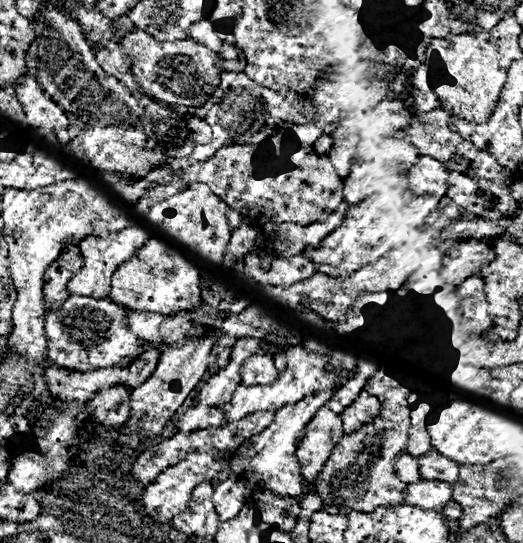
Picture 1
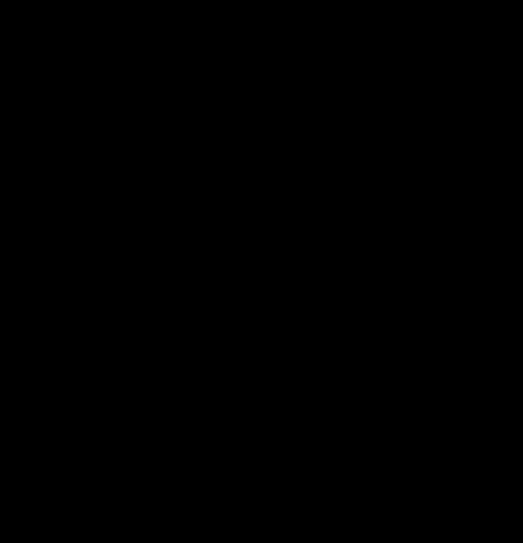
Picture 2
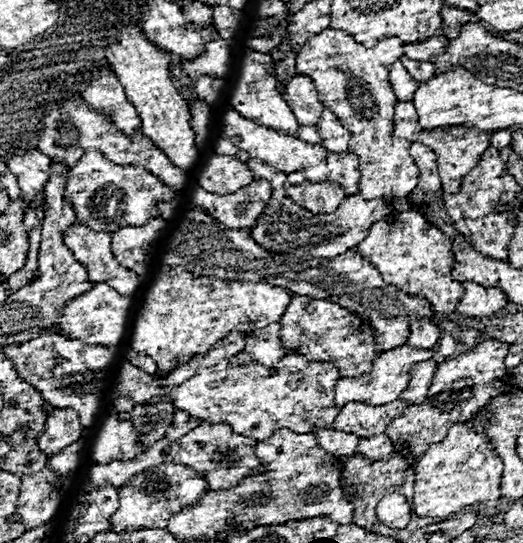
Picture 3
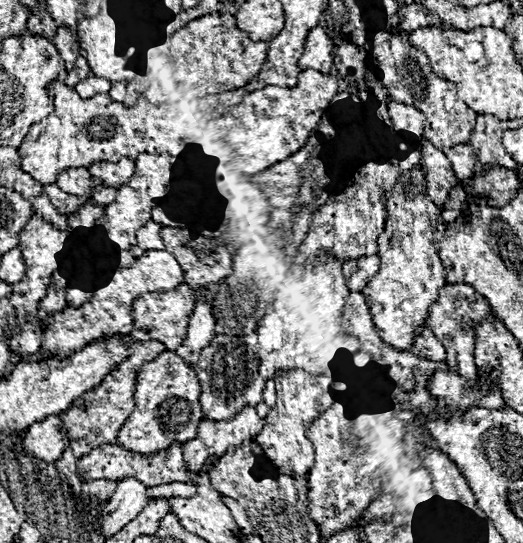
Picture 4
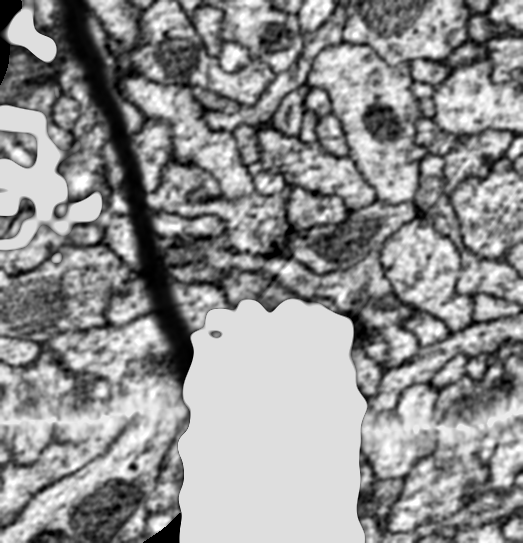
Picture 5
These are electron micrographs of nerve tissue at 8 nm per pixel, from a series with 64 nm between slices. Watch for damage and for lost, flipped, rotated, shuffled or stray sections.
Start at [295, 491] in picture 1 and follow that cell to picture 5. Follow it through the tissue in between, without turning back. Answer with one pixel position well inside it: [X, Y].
[171, 54]

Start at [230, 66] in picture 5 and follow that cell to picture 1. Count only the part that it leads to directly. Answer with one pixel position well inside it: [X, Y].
[226, 497]

